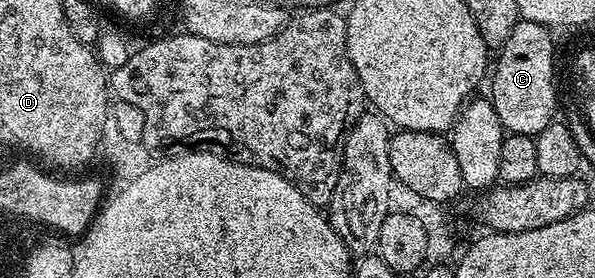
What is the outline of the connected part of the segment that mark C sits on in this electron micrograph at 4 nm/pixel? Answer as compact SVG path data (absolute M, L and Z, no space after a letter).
M521 19L516 23L516 27L512 27L512 35L508 35L508 43L504 43L501 49L497 50L498 62L495 65L493 62L492 65L488 100L494 104L496 115L507 134L515 133L535 138L540 131L544 131L544 127L548 127L551 121L555 120L554 108L558 105L558 85L554 82L554 51L556 51L556 44L550 37L547 26Z

